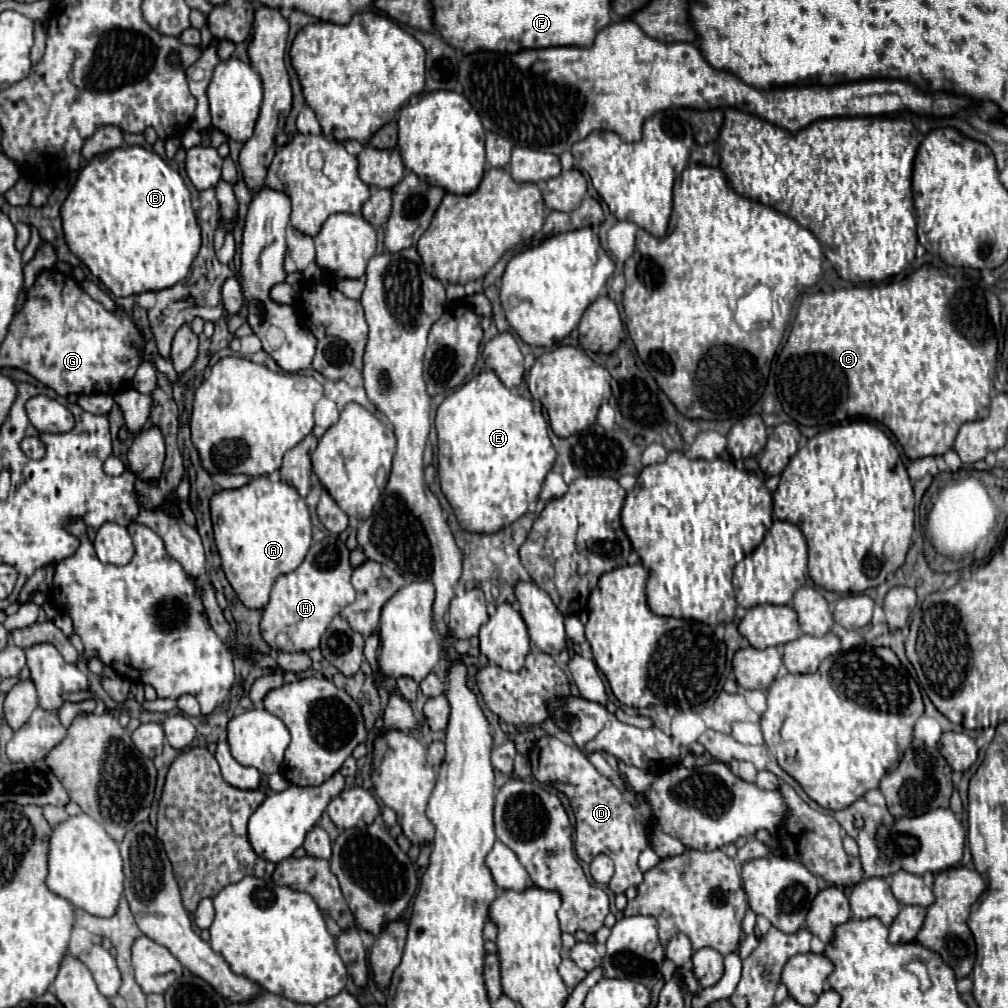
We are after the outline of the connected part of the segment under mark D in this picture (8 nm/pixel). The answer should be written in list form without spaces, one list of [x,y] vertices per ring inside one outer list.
[[[544,737],[538,741],[538,765],[534,767],[534,777],[540,783],[552,783],[558,791],[562,791],[572,805],[576,815],[576,853],[582,861],[590,863],[598,853],[612,857],[616,865],[616,873],[612,875],[608,887],[618,895],[628,887],[636,887],[642,883],[642,873],[636,865],[642,849],[648,847],[648,837],[644,827],[650,825],[650,805],[646,797],[640,801],[640,807],[632,807],[622,801],[622,793],[596,771],[596,767],[588,761],[588,757],[560,739]]]

